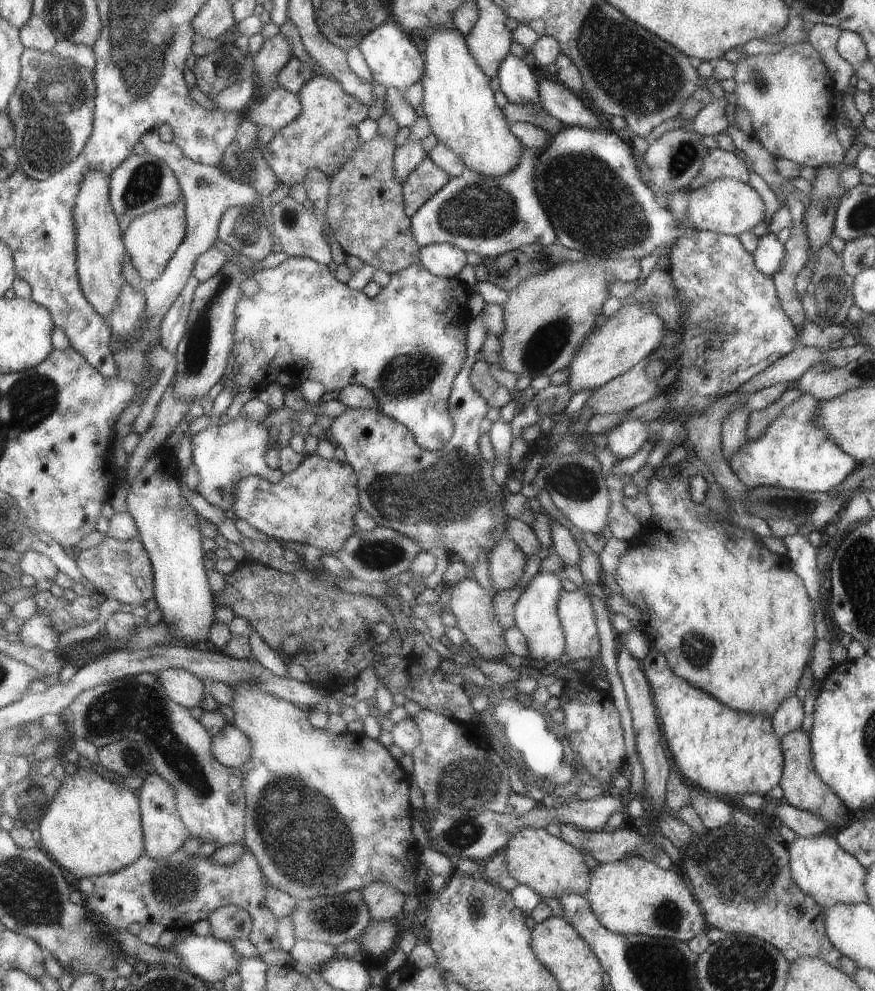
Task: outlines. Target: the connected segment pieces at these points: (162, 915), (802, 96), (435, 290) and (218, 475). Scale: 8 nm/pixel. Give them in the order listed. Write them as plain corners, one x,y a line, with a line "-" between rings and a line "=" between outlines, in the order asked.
179,849
162,860
142,856
133,865
117,871
92,877
94,892
84,895
86,908
92,910
96,922
104,928
127,929
130,924
160,924
165,929
179,934
191,931
197,922
208,919
208,914
225,905
244,908
252,916
252,932
247,939
263,955
281,950
278,940
278,919
270,912
264,896
266,884
257,859
247,849
244,856
227,867
221,867
208,856
198,858
=
803,41
797,44
786,45
774,54
758,54
744,56
736,62
734,76
736,87
734,94
737,104
744,108
752,120
754,129
752,136
770,152
774,159
786,159
808,167
818,167
818,164
842,165
844,160
843,144
838,142
834,134
834,112
828,108
828,92
832,86
830,72
818,52
=
289,257
288,260
276,268
254,271
252,277
258,282
259,290
256,296
248,297
243,295
237,306
236,341
229,358
228,372
225,374
226,378
222,378
224,388
230,388
236,397
243,390
248,390
248,388
260,392
262,388
274,382
278,382
288,390
299,388
304,380
316,380
316,382
322,382
322,386
326,388
326,393
333,390
343,390
349,384
360,384
374,393
376,400
378,400
378,410
382,414
396,419
402,426
408,427
416,437
416,442
421,447
424,447
425,450
441,450
451,440
454,427
450,416
449,399
453,382
458,373
461,372
464,362
466,362
468,334
463,323
469,323
470,321
467,302
471,292
467,284
464,284
460,278
439,278
433,275
432,272
425,270
425,267
419,262
405,270
400,270
400,272
390,275
388,286
381,288
380,294
370,299
364,292
353,290
346,282
334,277
334,274
330,272
329,266
307,257
=
242,413
238,418
223,426
213,424
211,428
198,432
192,437
192,457
196,470
200,475
197,492
204,496
212,506
222,511
232,509
234,500
234,486
249,475
260,476
270,483
279,482
284,474
273,470
266,464
263,457
273,448
269,442
269,431
263,422
252,421

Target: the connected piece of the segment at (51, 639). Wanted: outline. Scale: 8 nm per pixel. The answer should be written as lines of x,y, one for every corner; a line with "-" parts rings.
37,611
30,620
21,626
19,634
24,646
40,648
45,652
54,652
58,649
60,634
54,630
50,618
44,616
44,612

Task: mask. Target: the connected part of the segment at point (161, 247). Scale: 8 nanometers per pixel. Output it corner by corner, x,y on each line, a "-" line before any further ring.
182,198
174,204
162,206
152,213
144,214
131,220
126,228
126,251
130,254
130,261
138,271
143,281
153,282
165,273
166,266
176,256
182,245
184,234
188,233
188,216
184,216

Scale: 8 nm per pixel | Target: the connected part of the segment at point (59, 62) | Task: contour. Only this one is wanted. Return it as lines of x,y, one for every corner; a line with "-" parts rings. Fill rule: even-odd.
25,48
20,56
20,66
21,80
8,104
10,122
15,131
14,148
20,157
20,170
27,177
42,181
70,165
85,149
93,130
95,83
93,74
85,67
60,59
58,55
50,52

